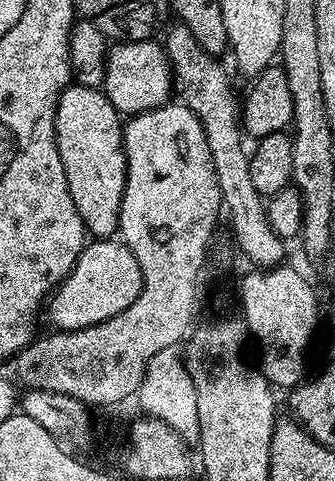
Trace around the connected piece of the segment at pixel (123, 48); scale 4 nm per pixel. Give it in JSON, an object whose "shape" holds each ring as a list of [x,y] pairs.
{"shape":[[[156,39],[126,40],[117,42],[108,49],[105,58],[105,83],[103,91],[122,114],[146,112],[152,108],[160,108],[162,104],[170,103],[174,95],[173,71],[169,60],[165,57],[164,47],[156,44]]]}

